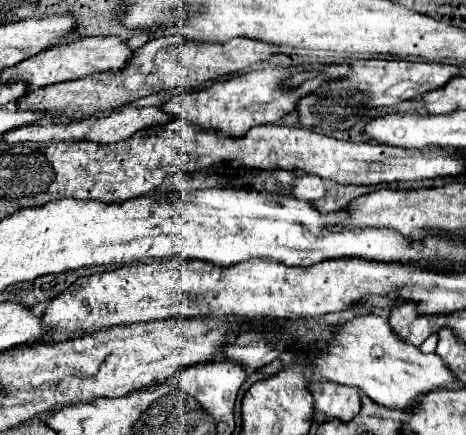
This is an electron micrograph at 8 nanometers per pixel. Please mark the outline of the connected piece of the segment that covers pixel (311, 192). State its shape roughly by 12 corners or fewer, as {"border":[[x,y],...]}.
{"border":[[300,173],[296,199],[314,201],[326,195],[324,179]]}

